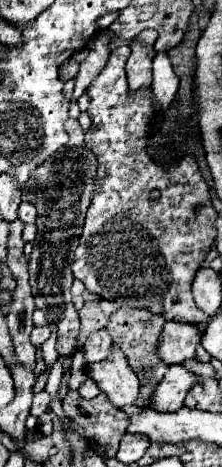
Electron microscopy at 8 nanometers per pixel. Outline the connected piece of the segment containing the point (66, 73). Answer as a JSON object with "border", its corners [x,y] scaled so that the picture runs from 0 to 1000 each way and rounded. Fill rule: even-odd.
{"border":[[[306,126],[270,139],[270,169],[279,173],[306,173],[306,169],[342,165],[342,156],[351,156],[351,135],[333,126]]]}

